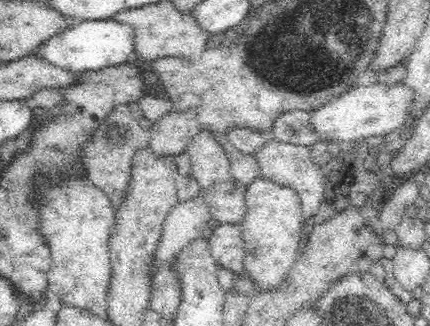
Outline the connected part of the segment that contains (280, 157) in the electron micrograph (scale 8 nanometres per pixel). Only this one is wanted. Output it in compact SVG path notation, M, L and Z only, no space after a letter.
M269 138L254 154L261 168L261 174L282 186L287 186L297 190L301 200L301 216L305 220L318 214L318 208L323 202L324 185L322 185L322 173L312 162L309 146L280 142L274 138Z

